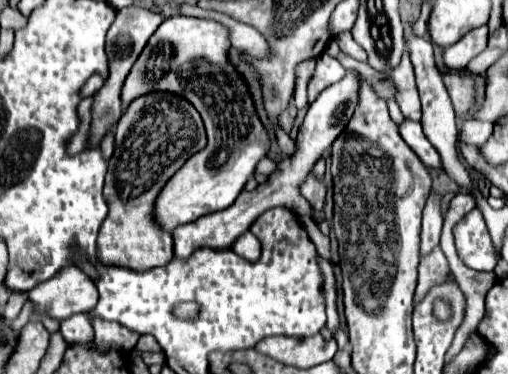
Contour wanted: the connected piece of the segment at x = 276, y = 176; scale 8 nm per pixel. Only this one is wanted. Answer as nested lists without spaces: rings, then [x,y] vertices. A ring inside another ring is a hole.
[[[346,71],[346,77],[342,81],[338,81],[336,85],[324,89],[318,99],[310,105],[302,125],[300,125],[300,131],[298,131],[298,139],[296,139],[296,153],[284,161],[278,163],[276,171],[268,175],[268,179],[258,185],[254,191],[256,193],[248,193],[248,191],[242,191],[238,195],[238,199],[224,211],[218,211],[218,213],[210,213],[210,215],[204,215],[192,223],[186,223],[186,225],[180,225],[172,231],[172,239],[174,239],[174,255],[180,257],[180,259],[186,259],[190,257],[198,247],[212,247],[212,249],[228,249],[232,247],[232,243],[244,233],[250,229],[250,225],[256,221],[256,217],[260,217],[264,211],[272,209],[272,207],[290,207],[292,211],[297,214],[300,222],[302,223],[305,231],[308,233],[311,241],[316,246],[318,254],[323,258],[330,261],[331,248],[330,238],[324,235],[318,224],[314,222],[314,213],[312,205],[302,197],[300,193],[300,185],[306,181],[306,177],[310,175],[314,163],[318,159],[324,157],[324,153],[332,147],[332,143],[336,141],[336,137],[344,131],[344,127],[348,125],[352,113],[354,113],[354,107],[356,107],[356,101],[358,101],[358,75],[356,71]]]

